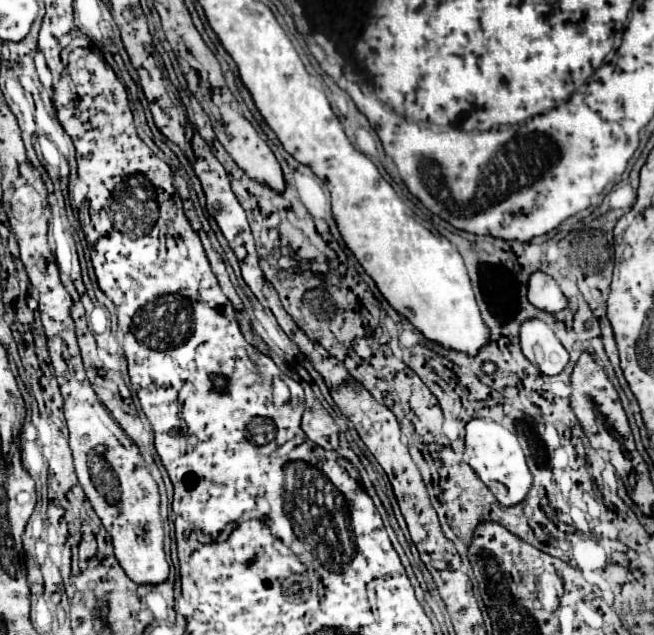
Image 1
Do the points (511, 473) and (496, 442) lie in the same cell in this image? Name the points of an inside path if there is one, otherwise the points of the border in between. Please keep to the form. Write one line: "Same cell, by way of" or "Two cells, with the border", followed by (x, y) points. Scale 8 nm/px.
Same cell, by way of (497, 453)

